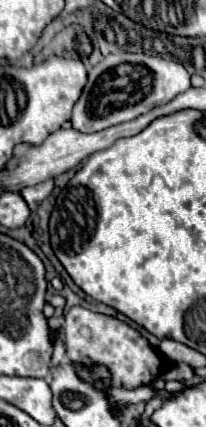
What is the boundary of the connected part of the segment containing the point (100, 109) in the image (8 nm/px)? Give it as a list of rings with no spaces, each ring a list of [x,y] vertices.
[[[111,53],[89,71],[89,81],[73,107],[71,123],[81,133],[95,133],[111,125],[131,121],[159,105],[165,105],[179,93],[185,93],[189,87],[189,73],[179,63],[143,53]]]

